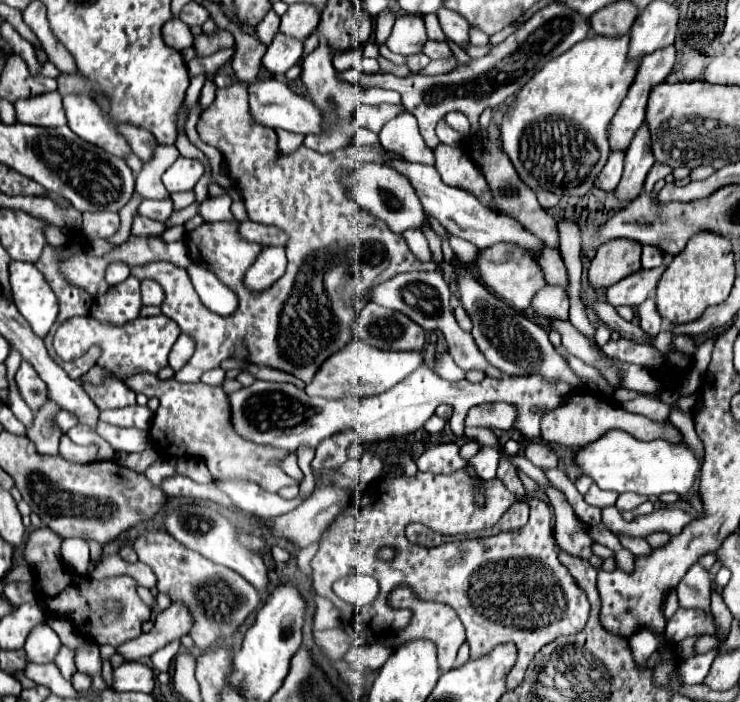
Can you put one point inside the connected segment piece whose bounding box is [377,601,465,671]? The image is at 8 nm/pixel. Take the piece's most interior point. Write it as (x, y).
(432, 620)

